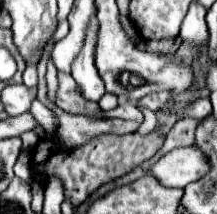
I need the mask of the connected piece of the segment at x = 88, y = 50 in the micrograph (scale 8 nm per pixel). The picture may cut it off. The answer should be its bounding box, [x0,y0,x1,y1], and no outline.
[70,19,104,101]

